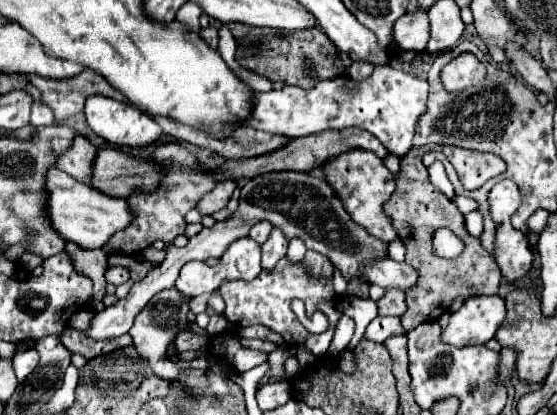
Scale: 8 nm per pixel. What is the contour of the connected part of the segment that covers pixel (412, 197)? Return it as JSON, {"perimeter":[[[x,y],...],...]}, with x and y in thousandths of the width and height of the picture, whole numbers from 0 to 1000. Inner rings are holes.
{"perimeter":[[[777,349],[763,354],[741,354],[731,373],[720,378],[720,417],[709,427],[713,455],[709,475],[695,489],[695,513],[702,513],[706,542],[716,561],[716,576],[731,595],[731,634],[752,658],[752,672],[745,692],[731,701],[731,754],[720,764],[720,778],[731,798],[745,793],[749,783],[763,773],[785,773],[813,730],[820,711],[889,711],[899,682],[899,658],[892,643],[892,629],[882,624],[882,614],[864,595],[864,581],[856,571],[846,571],[835,552],[831,513],[820,504],[820,494],[803,480],[785,451],[774,446],[767,402],[756,393],[756,378],[777,364]],[[781,552],[810,552],[828,581],[835,581],[835,600],[817,624],[795,624],[777,610],[774,576]]]}

